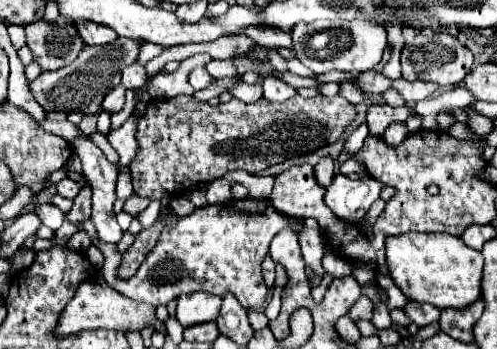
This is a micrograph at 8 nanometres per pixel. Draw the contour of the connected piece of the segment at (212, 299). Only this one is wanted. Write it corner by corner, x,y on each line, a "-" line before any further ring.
193,292
189,296
177,298
177,320
185,328
215,320
219,316
219,310
221,296
213,296
209,292

